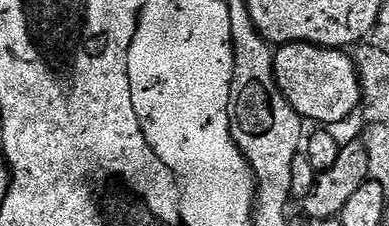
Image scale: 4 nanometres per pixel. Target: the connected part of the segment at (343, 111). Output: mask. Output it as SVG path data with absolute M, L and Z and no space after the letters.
M282 43L273 52L273 76L277 78L283 97L291 104L302 120L309 119L313 125L333 125L341 123L353 110L363 103L363 84L357 70L356 62L349 59L344 50L335 47L318 47L315 43Z

